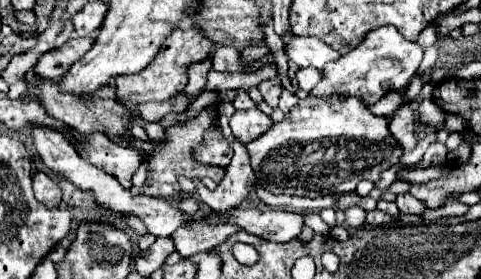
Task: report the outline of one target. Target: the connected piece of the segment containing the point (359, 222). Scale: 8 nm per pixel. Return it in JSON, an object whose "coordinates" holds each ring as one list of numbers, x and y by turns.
{"coordinates":[[351,206,347,212,345,212,345,224,349,228,361,228,365,224,365,210,359,208,359,206]]}

